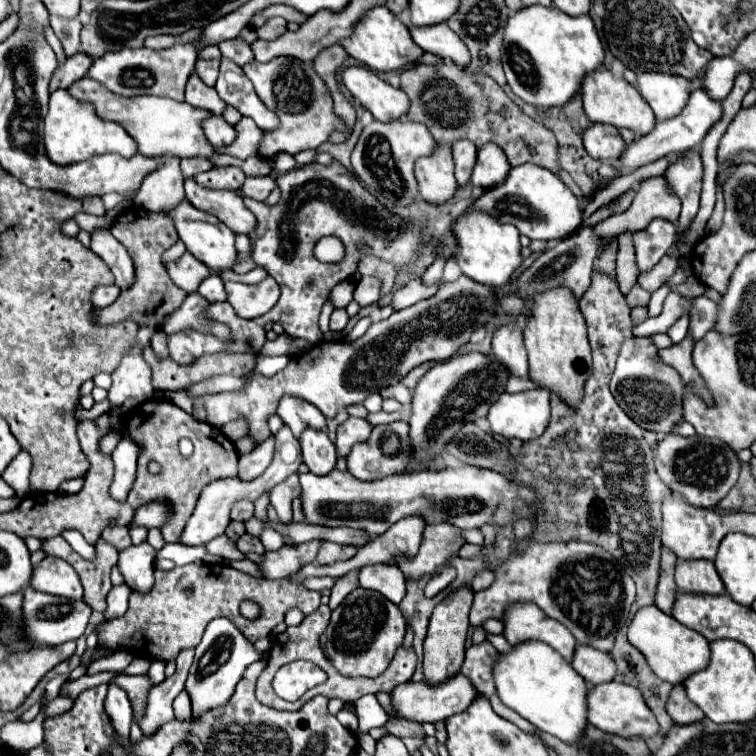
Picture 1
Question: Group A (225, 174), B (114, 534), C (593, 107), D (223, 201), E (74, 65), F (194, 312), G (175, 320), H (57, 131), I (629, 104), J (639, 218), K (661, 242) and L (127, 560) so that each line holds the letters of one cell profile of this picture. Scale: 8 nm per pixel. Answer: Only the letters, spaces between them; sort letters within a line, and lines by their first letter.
A
B
C I
D
E
F G
H
J
K
L

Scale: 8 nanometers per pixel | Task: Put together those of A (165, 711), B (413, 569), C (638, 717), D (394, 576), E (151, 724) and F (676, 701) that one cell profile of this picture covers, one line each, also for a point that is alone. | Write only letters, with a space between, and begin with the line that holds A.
A E
B
C
D
F

